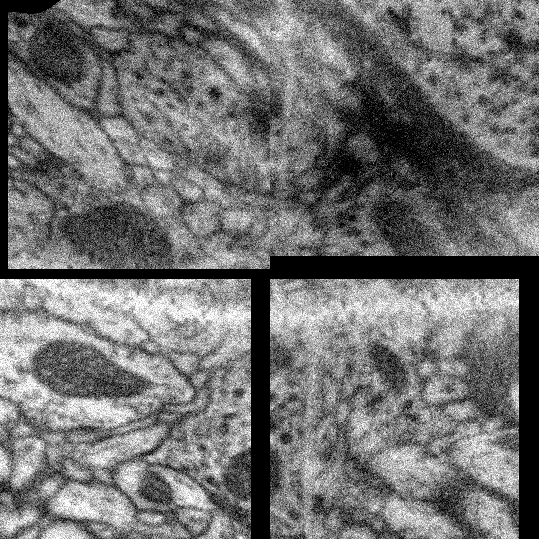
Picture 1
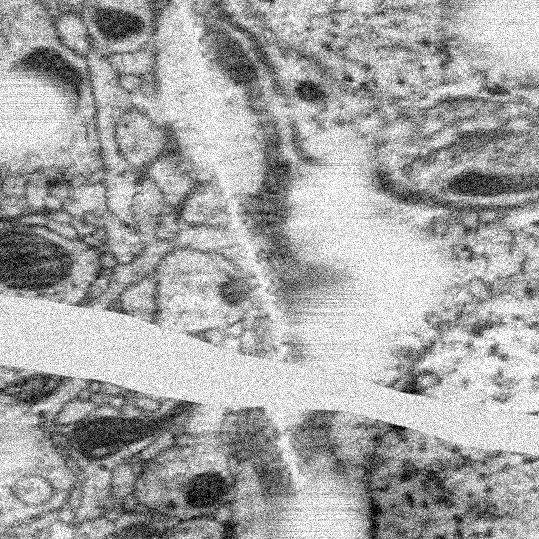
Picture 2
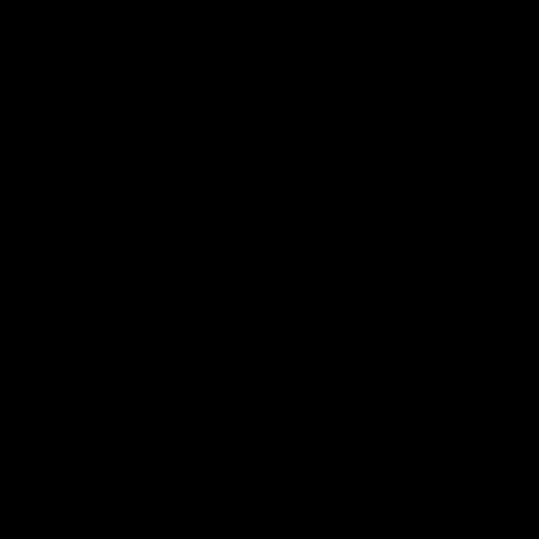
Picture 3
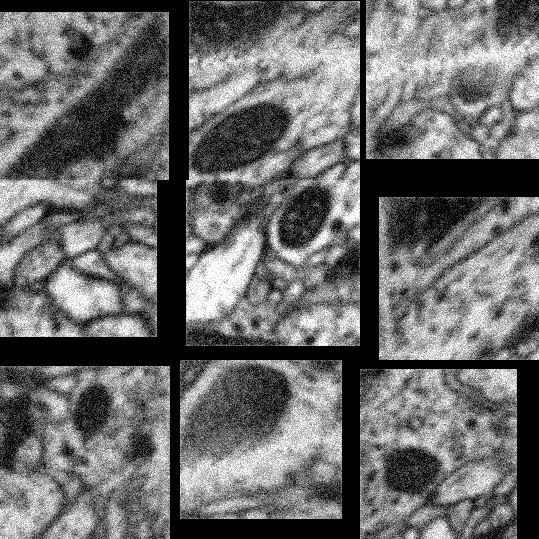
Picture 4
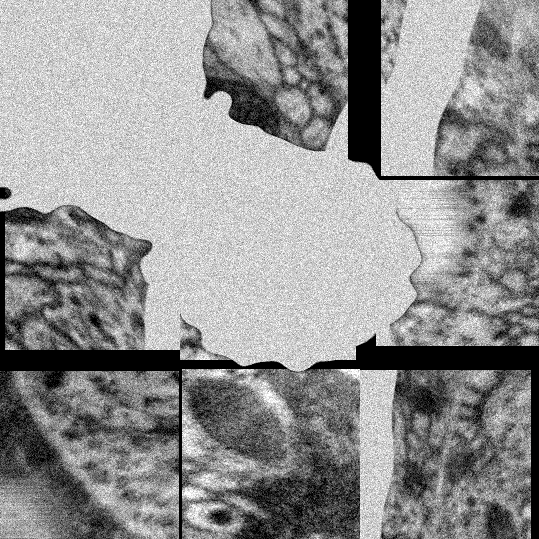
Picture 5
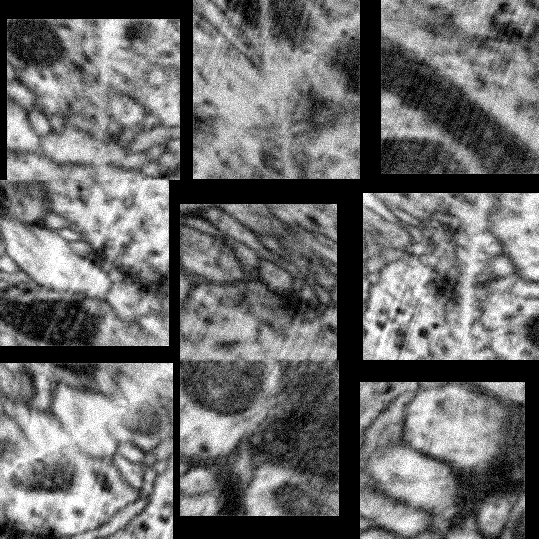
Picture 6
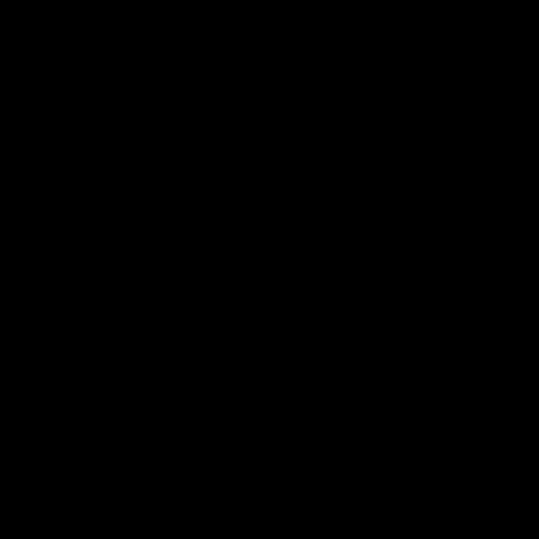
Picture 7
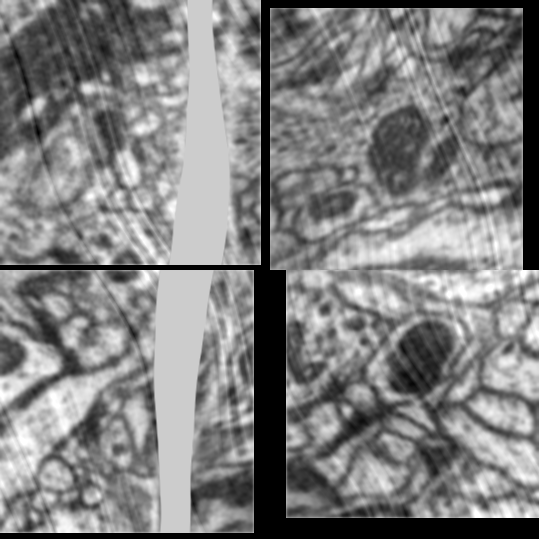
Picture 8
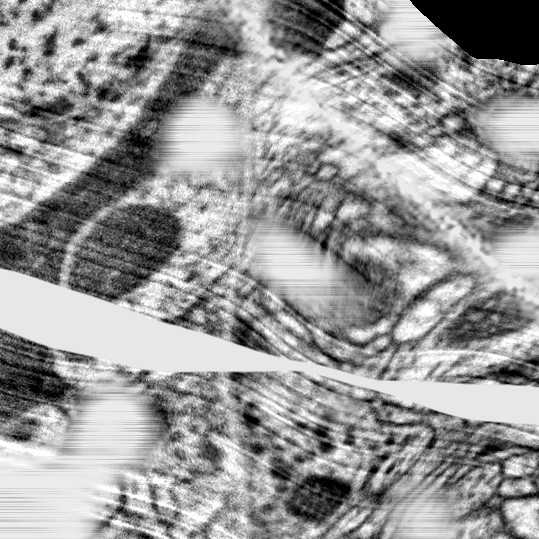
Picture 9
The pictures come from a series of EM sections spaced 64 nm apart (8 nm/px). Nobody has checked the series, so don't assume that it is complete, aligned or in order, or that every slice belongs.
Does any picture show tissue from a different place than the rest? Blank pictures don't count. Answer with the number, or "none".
2

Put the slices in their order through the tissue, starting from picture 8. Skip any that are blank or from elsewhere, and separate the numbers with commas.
8, 1, 5, 4, 6, 9

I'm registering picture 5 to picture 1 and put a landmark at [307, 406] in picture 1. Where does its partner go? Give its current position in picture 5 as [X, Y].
[431, 538]

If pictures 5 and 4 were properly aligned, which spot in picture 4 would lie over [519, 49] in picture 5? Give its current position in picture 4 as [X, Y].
[383, 324]

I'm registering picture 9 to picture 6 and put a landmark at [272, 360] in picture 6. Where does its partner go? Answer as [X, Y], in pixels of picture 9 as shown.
[66, 263]

